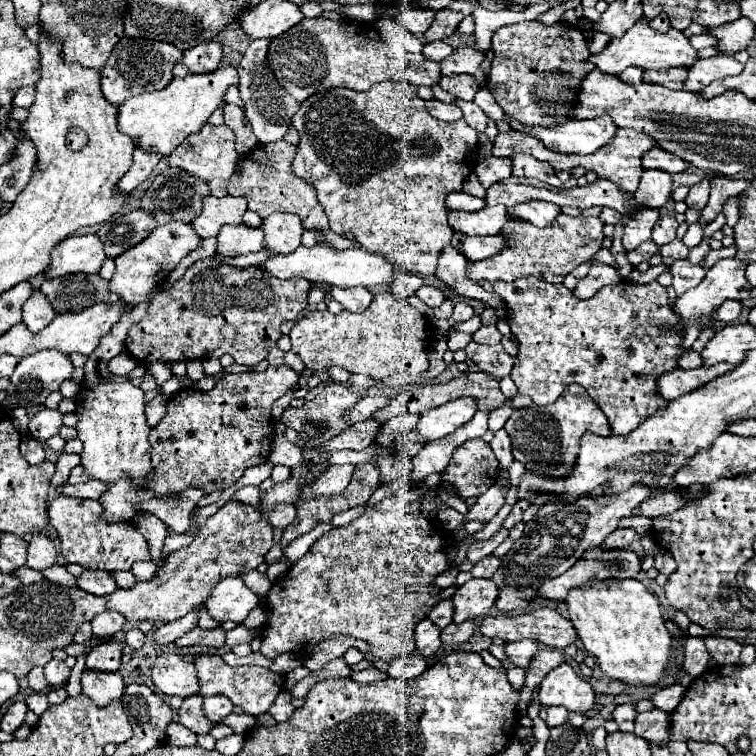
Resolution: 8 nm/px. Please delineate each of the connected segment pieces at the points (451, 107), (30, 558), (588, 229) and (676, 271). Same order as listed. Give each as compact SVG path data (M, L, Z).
M431 98L431 100L425 100L425 108L427 108L429 113L433 114L435 118L441 118L441 120L445 120L445 122L453 122L453 120L459 120L459 118L463 116L461 108L454 102L445 103L441 102L441 100Z
M35 534L29 540L29 554L27 554L27 566L33 570L47 570L55 564L55 550L53 542L47 534Z
M559 214L555 218L555 224L539 230L533 224L511 224L507 222L503 226L503 236L511 236L511 248L507 252L501 252L499 256L489 256L485 260L473 262L467 270L467 276L481 284L479 280L517 280L519 276L537 276L547 282L563 282L563 278L573 272L577 266L585 264L593 258L593 254L601 248L603 240L603 222L599 218L585 218L585 216L567 216Z
M675 260L671 264L671 274L673 274L673 288L677 296L681 296L683 292L687 292L689 288L697 286L703 280L705 270L691 264L689 260Z

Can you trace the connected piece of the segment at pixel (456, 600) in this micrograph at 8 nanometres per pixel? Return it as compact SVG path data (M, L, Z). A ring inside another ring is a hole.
M471 578L463 586L457 588L457 592L451 596L455 616L453 622L465 622L475 620L481 616L487 616L489 608L493 606L499 590L489 578Z

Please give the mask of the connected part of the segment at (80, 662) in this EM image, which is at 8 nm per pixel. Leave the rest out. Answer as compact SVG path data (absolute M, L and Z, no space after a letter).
M85 654L77 656L77 662L71 668L71 676L69 676L67 686L65 686L65 690L67 690L69 696L73 696L73 694L77 696L81 692L81 674L83 674L83 670L85 670Z

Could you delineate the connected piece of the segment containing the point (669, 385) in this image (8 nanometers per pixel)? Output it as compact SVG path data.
M717 364L717 366L711 366L711 368L703 366L703 368L695 368L695 370L675 368L675 370L665 372L657 378L657 394L663 396L665 400L679 398L687 392L693 392L695 388L701 388L703 384L707 384L715 376L729 372L731 368L733 366L729 366L729 364Z

